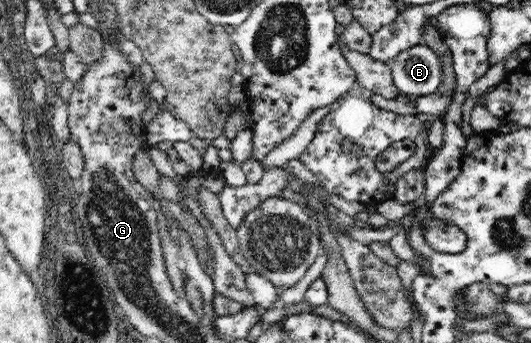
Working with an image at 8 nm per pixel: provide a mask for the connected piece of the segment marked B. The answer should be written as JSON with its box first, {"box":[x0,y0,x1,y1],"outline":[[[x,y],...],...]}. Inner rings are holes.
{"box":[389,43,443,96],"outline":[[[423,43],[411,46],[393,58],[389,65],[400,93],[422,96],[437,92],[443,71],[435,50]]]}

